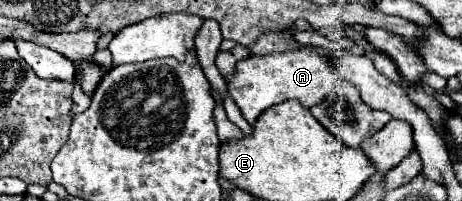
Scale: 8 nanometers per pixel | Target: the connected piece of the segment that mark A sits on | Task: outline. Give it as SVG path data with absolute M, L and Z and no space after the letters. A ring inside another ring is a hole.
M304 46L294 52L250 56L246 60L240 60L234 68L234 74L226 80L226 86L246 122L254 124L264 110L290 98L302 102L304 108L320 104L326 96L336 92L336 84L340 80L344 78L330 68L330 62L322 54L318 54L312 46Z

